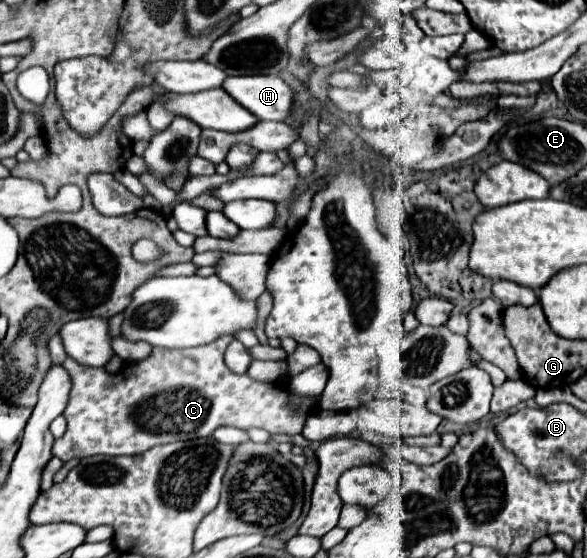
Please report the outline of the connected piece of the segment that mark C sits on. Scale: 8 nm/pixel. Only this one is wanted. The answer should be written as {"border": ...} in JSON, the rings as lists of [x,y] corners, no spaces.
{"border":[[[223,335],[209,345],[191,349],[153,347],[153,353],[147,359],[127,363],[117,373],[109,373],[105,367],[87,367],[67,357],[63,365],[73,379],[69,405],[63,413],[63,417],[67,419],[67,431],[63,437],[55,439],[53,457],[59,457],[63,463],[67,463],[71,459],[83,459],[91,455],[139,455],[155,445],[209,437],[217,427],[223,425],[237,429],[259,427],[269,433],[285,435],[301,433],[309,413],[293,409],[289,405],[289,393],[285,387],[281,387],[279,383],[259,383],[249,375],[237,375],[229,371],[223,361],[223,351],[231,341],[231,335]]]}

